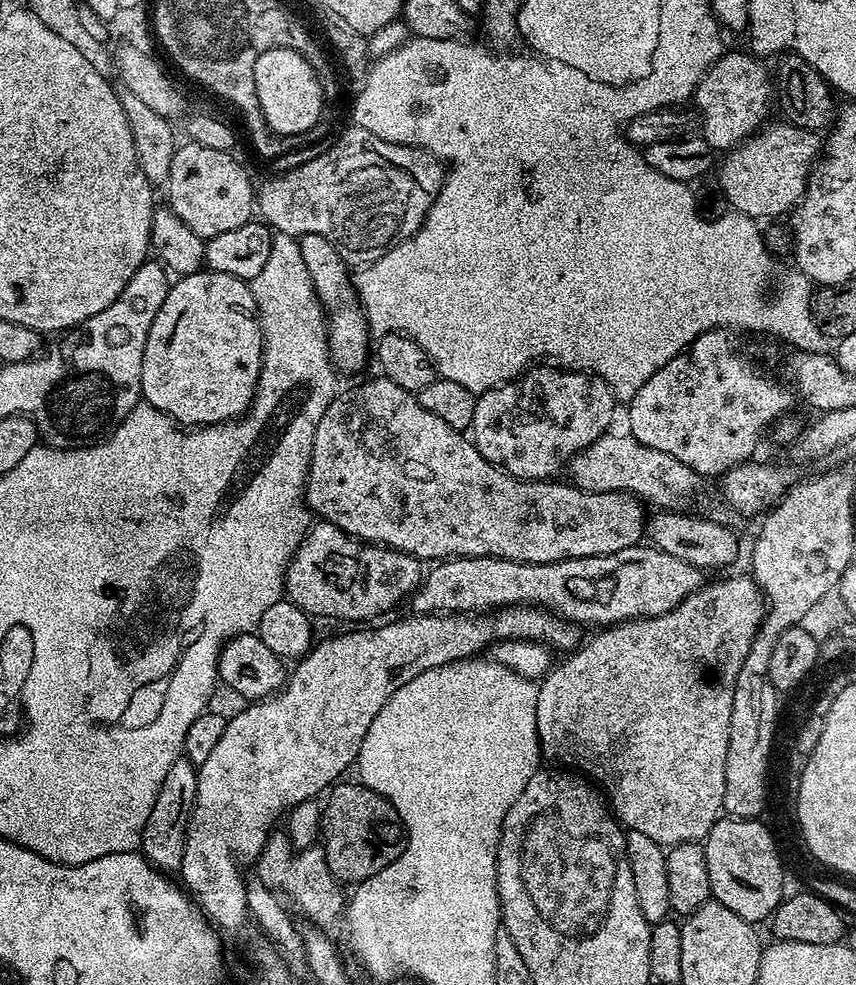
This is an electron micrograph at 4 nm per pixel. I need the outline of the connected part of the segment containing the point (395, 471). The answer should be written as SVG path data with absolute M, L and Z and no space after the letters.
M379 378L380 380L364 380L361 384L356 384L353 388L337 391L336 397L330 402L330 406L326 406L326 414L322 414L322 422L318 422L318 430L312 439L312 457L310 458L310 466L308 467L308 482L305 485L306 503L313 513L316 512L321 521L325 524L333 524L338 526L338 530L342 530L348 536L353 536L355 540L365 540L367 544L383 544L385 548L393 548L399 552L405 552L411 556L415 556L421 562L439 562L442 560L450 560L458 556L497 556L503 560L513 560L514 562L522 562L523 564L545 564L546 562L558 562L559 560L573 560L574 558L586 558L587 556L605 556L606 554L614 554L618 550L626 550L627 548L637 547L645 539L646 536L646 515L644 516L645 505L641 503L637 497L627 492L587 492L581 488L577 488L571 482L565 484L556 484L555 479L551 480L520 480L517 476L511 476L509 472L503 472L498 466L494 466L486 458L482 458L482 454L477 450L476 445L461 429L454 426L446 426L446 422L442 422L442 418L438 418L438 414L430 414L430 410L426 410L426 406L422 406L416 401L413 393L402 390L402 386L398 386L394 381L387 378Z

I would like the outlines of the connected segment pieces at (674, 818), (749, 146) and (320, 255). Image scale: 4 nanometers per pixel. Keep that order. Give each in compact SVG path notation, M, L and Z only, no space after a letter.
M751 575L732 576L729 580L705 583L666 614L625 620L623 624L614 624L597 631L600 633L593 640L585 639L579 648L564 658L561 664L559 661L548 675L539 681L536 725L543 759L557 760L560 763L557 765L567 766L569 769L577 768L572 770L577 773L585 772L580 773L585 777L596 776L595 783L602 789L611 811L628 832L647 834L661 846L703 841L719 818L726 794L726 750L730 742L730 710L734 706L734 682L738 678L738 670L742 670L742 662L746 662L746 654L750 654L750 644L754 642L760 624L764 621L765 607L764 593Z
M787 122L771 124L753 132L735 148L727 149L715 173L721 194L742 216L787 217L804 199L809 175L822 152L822 140L817 133Z
M306 234L299 237L302 250L302 262L306 262L306 270L312 279L316 296L326 313L328 325L328 356L332 359L332 366L337 373L360 372L370 360L370 335L368 321L364 318L364 310L360 306L353 281L350 279L349 265L344 259L322 238L322 234Z

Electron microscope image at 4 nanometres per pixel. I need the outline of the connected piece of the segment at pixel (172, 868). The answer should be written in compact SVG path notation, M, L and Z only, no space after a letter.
M186 758L176 760L174 766L170 766L162 782L162 790L158 790L158 798L154 798L154 810L150 810L150 818L146 818L146 826L142 830L139 851L165 874L179 873L182 858L186 854L188 823L198 794L197 771L197 765Z

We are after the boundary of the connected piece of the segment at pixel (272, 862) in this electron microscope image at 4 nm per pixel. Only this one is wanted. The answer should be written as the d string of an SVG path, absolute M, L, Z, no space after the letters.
M274 830L254 862L255 868L255 879L260 880L268 889L282 893L290 902L292 900L309 923L330 928L343 915L346 894L344 896L342 892L344 888L341 881L330 870L321 845L315 844L298 851L285 831Z

